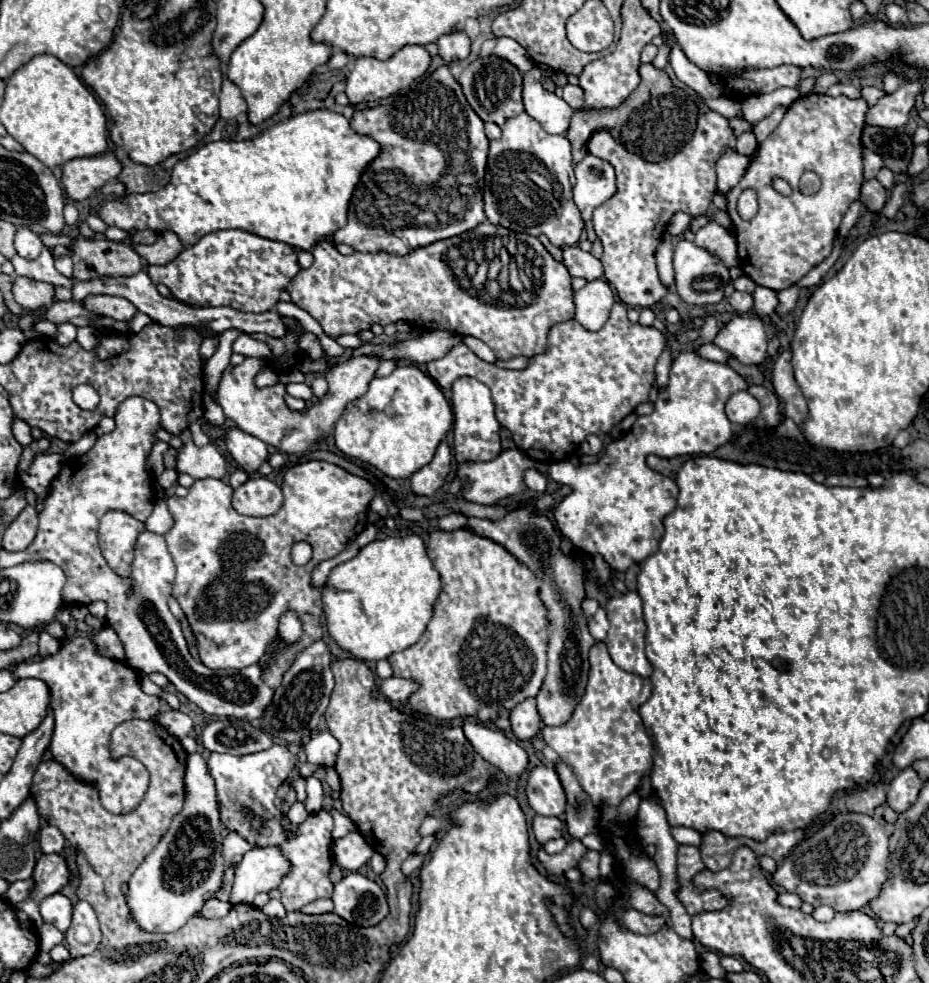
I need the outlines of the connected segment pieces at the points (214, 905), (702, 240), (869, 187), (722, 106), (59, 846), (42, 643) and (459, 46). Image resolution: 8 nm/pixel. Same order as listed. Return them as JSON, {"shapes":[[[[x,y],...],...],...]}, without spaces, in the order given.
{"shapes":[[[[211,898],[211,900],[205,902],[205,906],[201,910],[201,916],[203,918],[223,918],[229,910],[231,910],[229,902],[221,902],[217,898]]],[[[711,220],[707,226],[703,226],[695,234],[695,244],[709,250],[715,256],[719,256],[725,262],[725,266],[729,266],[729,268],[737,266],[737,242],[715,220]]],[[[867,180],[861,186],[861,200],[869,212],[879,212],[887,200],[887,190],[877,180]]],[[[726,96],[717,99],[706,99],[705,104],[728,119],[742,115],[742,103]]],[[[45,824],[39,832],[39,842],[41,842],[41,850],[45,854],[53,854],[53,852],[61,852],[63,850],[63,844],[65,844],[65,838],[63,834],[59,832],[57,826],[51,826],[51,824]]],[[[47,630],[39,632],[39,654],[41,656],[51,656],[59,650],[59,640],[55,636],[51,636]]],[[[453,32],[447,36],[441,36],[437,40],[439,46],[439,56],[449,64],[453,60],[463,60],[469,56],[469,38],[465,36],[465,32]]]]}

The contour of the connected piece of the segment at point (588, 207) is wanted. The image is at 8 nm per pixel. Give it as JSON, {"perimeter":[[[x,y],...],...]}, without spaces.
{"perimeter":[[[587,154],[579,164],[575,164],[575,178],[573,200],[583,222],[589,222],[593,210],[615,194],[615,172],[609,162]]]}

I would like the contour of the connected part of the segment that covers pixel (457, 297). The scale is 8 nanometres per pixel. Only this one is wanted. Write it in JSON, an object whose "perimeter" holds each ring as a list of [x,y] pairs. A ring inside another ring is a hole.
{"perimeter":[[[483,222],[475,230],[461,236],[437,240],[433,244],[427,244],[425,248],[415,248],[405,256],[389,254],[383,250],[353,252],[351,256],[343,256],[335,250],[331,242],[321,240],[313,248],[313,258],[315,260],[311,268],[299,270],[299,274],[287,286],[287,292],[291,294],[291,302],[307,310],[323,326],[323,332],[333,340],[343,334],[359,334],[361,330],[371,330],[373,324],[387,326],[391,322],[405,320],[421,330],[451,330],[461,336],[475,336],[483,340],[497,354],[499,360],[509,360],[515,356],[533,358],[549,348],[549,328],[553,324],[573,320],[575,314],[571,276],[561,262],[553,260],[539,238],[511,232],[507,228],[501,228],[499,236],[499,226],[489,222]],[[495,246],[501,246],[501,252],[507,250],[507,262],[501,262],[501,268],[509,268],[509,278],[503,282],[499,282],[497,278],[489,280],[485,276],[485,266],[501,256]],[[517,282],[521,284],[519,292],[515,288]]]}

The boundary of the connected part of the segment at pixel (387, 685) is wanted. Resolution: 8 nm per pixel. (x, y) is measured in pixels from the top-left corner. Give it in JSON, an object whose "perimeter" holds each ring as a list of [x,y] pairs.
{"perimeter":[[[395,676],[381,682],[381,692],[391,702],[405,702],[413,692],[417,692],[417,688],[419,684],[415,680],[405,680],[405,678],[395,678]]]}

